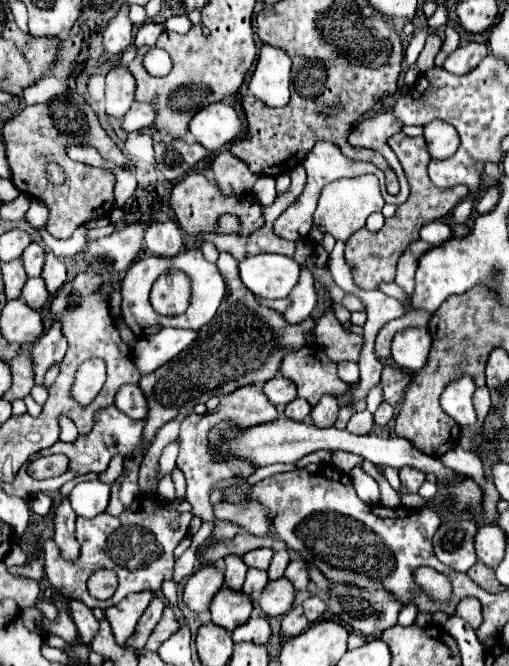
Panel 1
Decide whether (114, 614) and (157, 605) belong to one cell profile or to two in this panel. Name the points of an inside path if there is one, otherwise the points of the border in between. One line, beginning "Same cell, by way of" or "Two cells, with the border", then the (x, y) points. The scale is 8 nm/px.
Two cells, with the border (125, 647), (126, 641), (130, 639), (137, 627), (139, 618), (153, 601), (153, 598), (158, 595)

